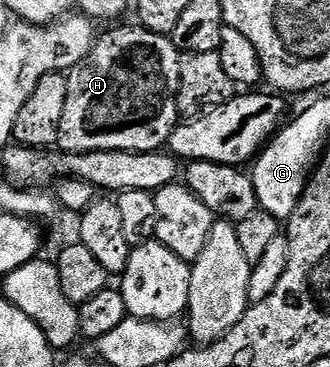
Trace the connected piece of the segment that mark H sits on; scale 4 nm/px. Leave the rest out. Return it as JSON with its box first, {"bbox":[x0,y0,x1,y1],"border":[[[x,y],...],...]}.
{"bbox":[58,24,181,154],"border":[[[133,24],[133,26],[120,26],[117,25],[115,28],[117,30],[112,30],[109,34],[101,33],[96,39],[96,45],[92,47],[90,53],[88,53],[78,65],[73,66],[71,70],[67,71],[66,77],[68,80],[68,95],[66,96],[66,108],[62,112],[62,124],[60,125],[60,131],[58,132],[58,146],[61,151],[67,152],[69,154],[81,154],[82,152],[98,152],[99,150],[121,150],[122,152],[154,152],[155,150],[163,151],[167,147],[170,136],[176,131],[178,125],[178,115],[180,109],[176,103],[176,91],[180,89],[180,55],[181,51],[176,49],[174,43],[172,43],[171,37],[165,36],[163,34],[155,34],[149,30],[144,29],[143,26],[139,24]]]}

